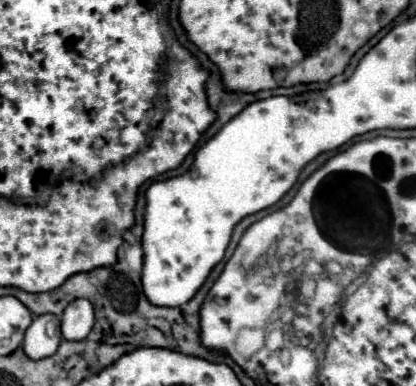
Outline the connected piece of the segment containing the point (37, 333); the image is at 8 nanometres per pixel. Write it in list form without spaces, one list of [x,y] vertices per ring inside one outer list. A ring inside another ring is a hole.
[[[55,314],[35,316],[25,332],[23,350],[31,360],[53,356],[61,344],[61,320]]]

